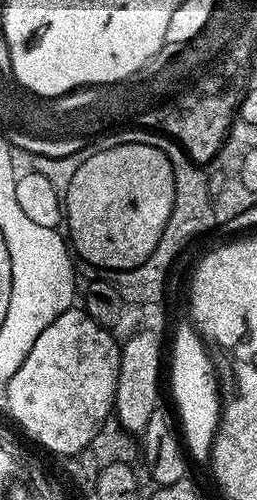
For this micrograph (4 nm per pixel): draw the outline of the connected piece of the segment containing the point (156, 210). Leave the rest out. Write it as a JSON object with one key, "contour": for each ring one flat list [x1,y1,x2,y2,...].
{"contour":[[119,145,113,150,89,154,76,167,76,172,77,180,71,181,71,224,67,227,76,255,99,270,131,268,144,263,155,250,173,210,172,166,168,157,151,145]]}

